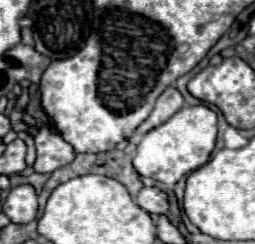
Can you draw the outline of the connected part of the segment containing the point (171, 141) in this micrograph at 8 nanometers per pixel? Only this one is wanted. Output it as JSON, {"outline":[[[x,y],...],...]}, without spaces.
{"outline":[[[187,105],[179,109],[173,117],[169,117],[159,127],[151,129],[143,135],[137,145],[133,167],[141,177],[151,177],[165,185],[175,185],[187,173],[205,165],[215,149],[217,139],[217,115],[205,105]]]}

